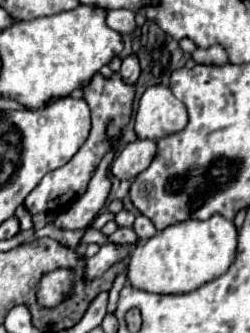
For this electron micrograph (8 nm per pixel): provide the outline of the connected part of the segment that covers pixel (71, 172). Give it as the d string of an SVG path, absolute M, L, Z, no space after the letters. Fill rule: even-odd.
M95 73L91 77L91 81L83 87L83 99L87 101L87 105L91 109L91 121L93 121L89 139L81 145L81 149L75 153L75 157L67 165L63 165L55 171L49 171L39 181L39 185L27 195L25 209L31 215L33 213L53 213L53 199L73 199L73 195L81 197L87 191L89 179L93 177L99 161L105 157L105 153L109 153L119 143L123 129L131 121L135 85L125 83L119 73L113 73L111 77L103 77L101 73Z

